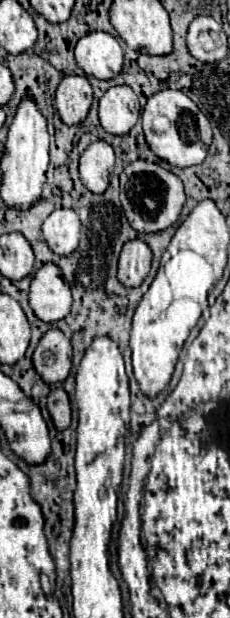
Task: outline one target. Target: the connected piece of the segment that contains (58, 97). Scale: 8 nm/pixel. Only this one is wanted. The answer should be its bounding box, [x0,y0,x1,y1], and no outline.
[55,76,93,124]

